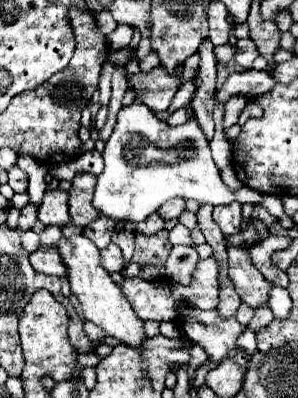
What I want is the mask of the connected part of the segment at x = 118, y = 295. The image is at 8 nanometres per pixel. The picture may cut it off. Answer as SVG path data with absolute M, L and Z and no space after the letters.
M75 235L71 239L61 239L57 249L59 249L61 257L63 257L63 263L67 265L67 271L69 271L67 279L71 283L71 291L81 301L83 317L87 321L99 325L107 335L119 339L123 345L139 347L147 339L145 329L143 329L143 321L139 321L133 307L123 297L119 285L111 279L111 275L101 265L99 249L85 235Z

